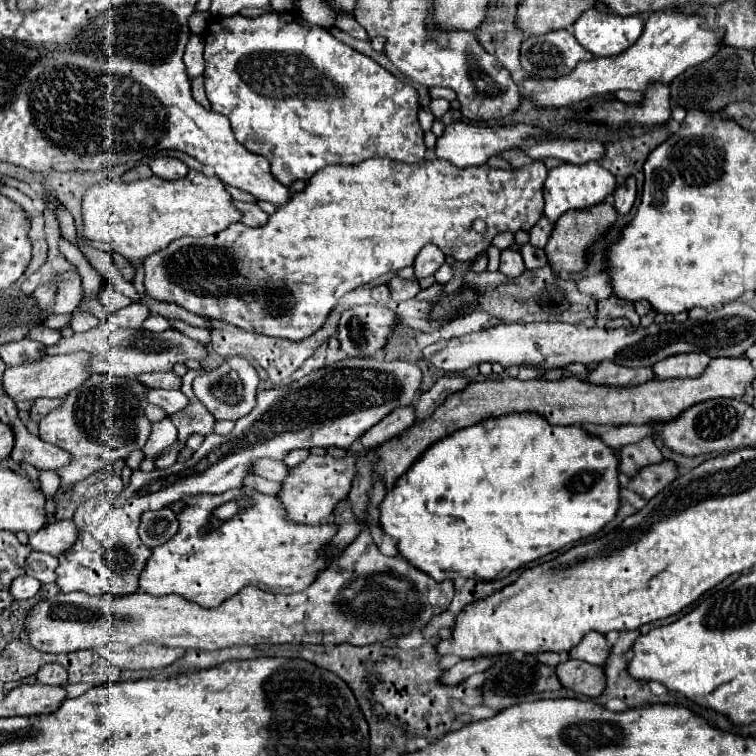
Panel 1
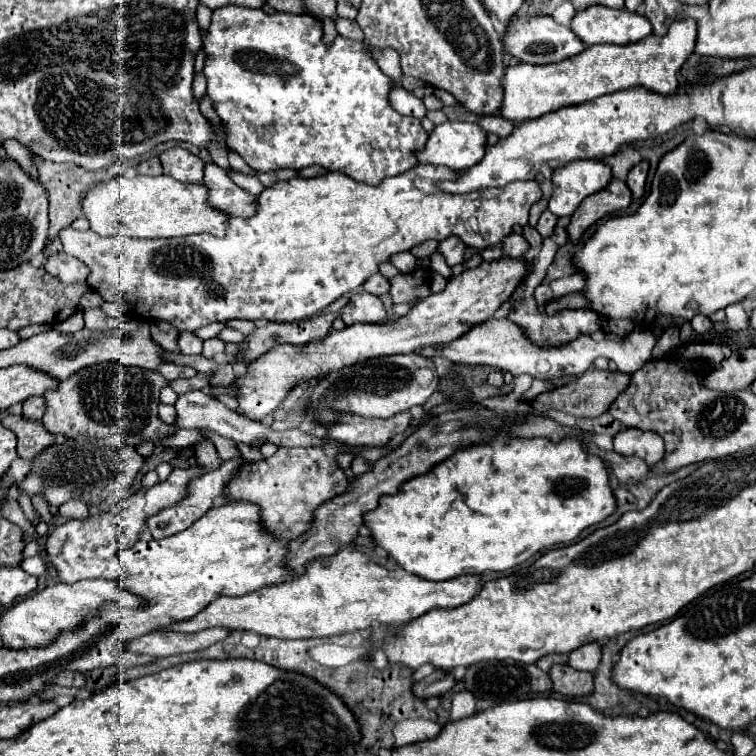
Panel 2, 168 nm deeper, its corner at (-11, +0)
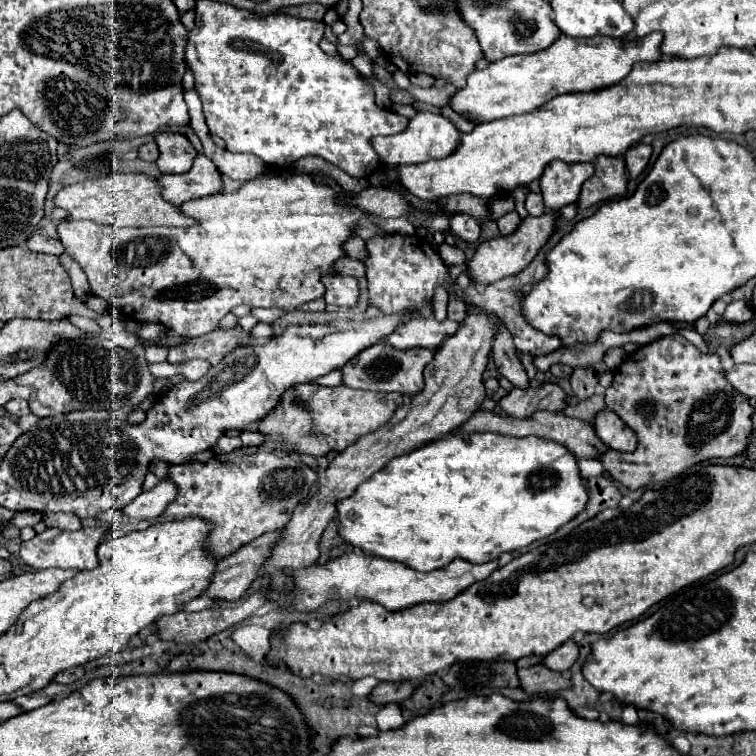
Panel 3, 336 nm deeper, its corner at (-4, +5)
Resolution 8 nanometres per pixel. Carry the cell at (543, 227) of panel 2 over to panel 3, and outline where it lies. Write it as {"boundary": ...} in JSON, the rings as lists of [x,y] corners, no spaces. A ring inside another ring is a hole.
{"boundary":[[[528,192],[526,194],[526,200],[524,200],[524,206],[528,210],[530,216],[540,216],[544,212],[544,202],[542,202],[542,194],[536,194],[536,192]]]}

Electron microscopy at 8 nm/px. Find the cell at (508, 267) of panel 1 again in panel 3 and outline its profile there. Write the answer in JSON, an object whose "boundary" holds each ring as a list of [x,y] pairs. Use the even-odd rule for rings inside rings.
{"boundary":[[[512,210],[512,212],[504,214],[504,216],[500,216],[496,222],[498,222],[500,234],[512,234],[518,228],[518,224],[520,224],[520,216],[518,216],[516,210]]]}

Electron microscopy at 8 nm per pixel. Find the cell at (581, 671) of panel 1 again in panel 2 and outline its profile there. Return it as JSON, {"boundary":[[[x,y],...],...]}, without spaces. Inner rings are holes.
{"boundary":[[[553,665],[551,671],[553,691],[571,697],[585,697],[593,691],[593,675],[587,671],[577,671],[571,665]]]}

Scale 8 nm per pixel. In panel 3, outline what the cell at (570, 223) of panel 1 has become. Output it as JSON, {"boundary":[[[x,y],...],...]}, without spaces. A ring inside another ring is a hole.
{"boundary":[[[598,156],[594,160],[594,176],[584,182],[578,198],[578,206],[580,210],[584,210],[602,200],[624,196],[626,186],[628,186],[628,174],[624,166],[624,158]]]}

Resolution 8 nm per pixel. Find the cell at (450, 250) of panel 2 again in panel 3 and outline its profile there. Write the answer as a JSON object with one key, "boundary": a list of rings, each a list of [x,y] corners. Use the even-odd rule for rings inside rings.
{"boundary":[[[456,214],[450,218],[450,230],[466,242],[476,242],[480,236],[480,222],[468,214]]]}

